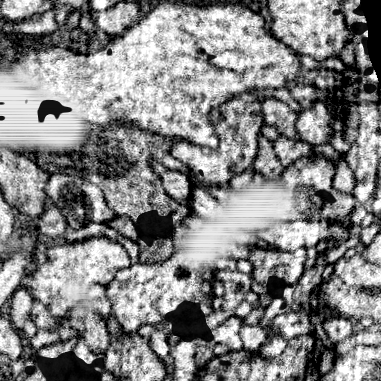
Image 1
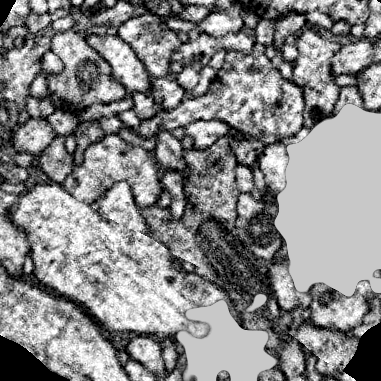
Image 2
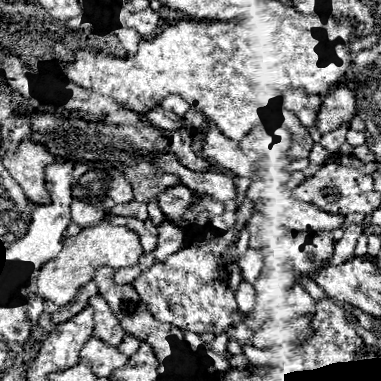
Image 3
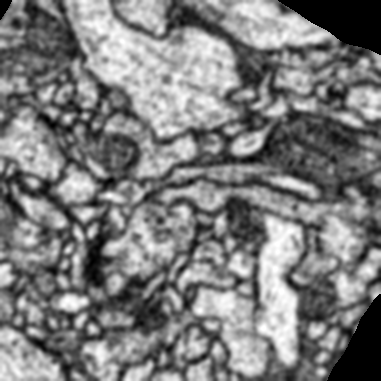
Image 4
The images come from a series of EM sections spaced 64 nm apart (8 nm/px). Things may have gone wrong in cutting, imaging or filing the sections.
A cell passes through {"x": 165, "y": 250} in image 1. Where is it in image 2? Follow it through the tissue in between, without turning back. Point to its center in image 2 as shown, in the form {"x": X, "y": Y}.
{"x": 247, "y": 151}

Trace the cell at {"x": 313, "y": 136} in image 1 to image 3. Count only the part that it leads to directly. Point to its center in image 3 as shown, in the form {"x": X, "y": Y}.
{"x": 339, "y": 107}

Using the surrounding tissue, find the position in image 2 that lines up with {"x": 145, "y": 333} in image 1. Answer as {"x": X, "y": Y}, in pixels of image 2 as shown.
{"x": 293, "y": 79}

